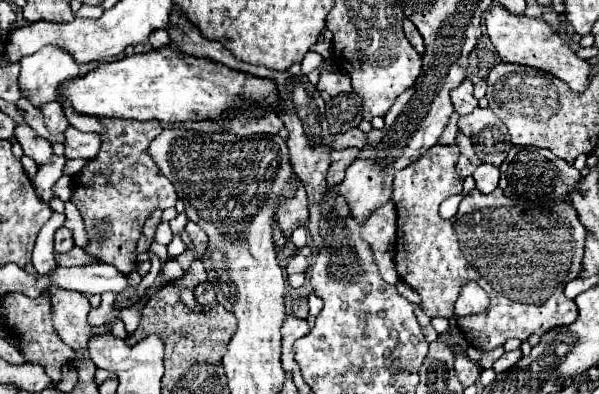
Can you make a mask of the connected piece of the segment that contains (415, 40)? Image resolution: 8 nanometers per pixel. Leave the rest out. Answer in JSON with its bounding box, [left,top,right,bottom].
[403,19,425,55]

